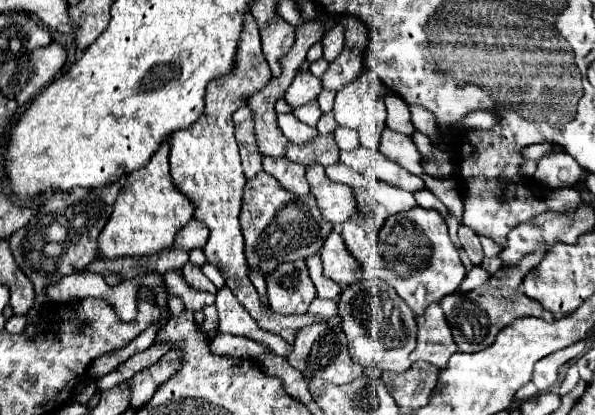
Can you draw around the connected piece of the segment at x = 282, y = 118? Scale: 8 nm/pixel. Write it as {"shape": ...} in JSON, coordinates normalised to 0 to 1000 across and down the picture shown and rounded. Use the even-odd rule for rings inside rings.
{"shape":[[[479,272],[469,277],[469,306],[476,316],[476,325],[482,325],[486,340],[492,345],[516,345],[533,328],[533,311],[519,306],[513,296],[506,296],[499,282],[492,282],[492,272]]]}

